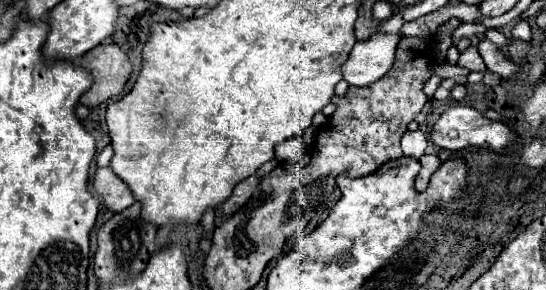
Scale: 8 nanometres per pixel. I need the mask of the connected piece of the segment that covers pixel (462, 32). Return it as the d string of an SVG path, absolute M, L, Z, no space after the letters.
M462 23L452 34L452 43L457 45L463 38L471 38L477 34L485 34L487 27L481 24Z

